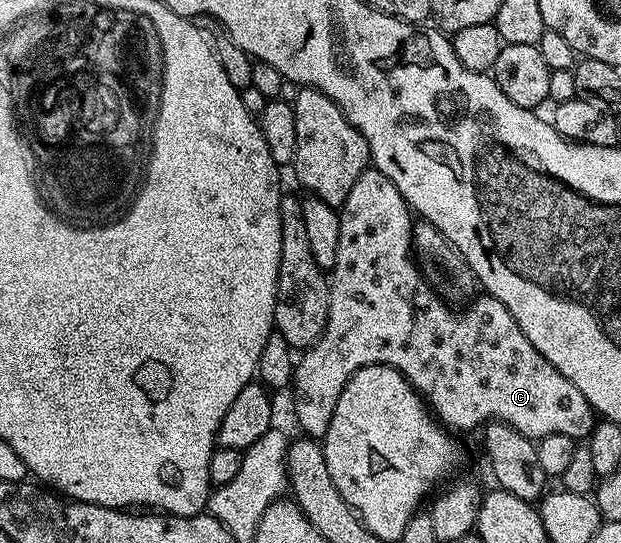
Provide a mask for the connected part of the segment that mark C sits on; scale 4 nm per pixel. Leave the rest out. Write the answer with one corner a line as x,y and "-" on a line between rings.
372,167
364,169
359,175
359,179
355,179
355,187
351,187
351,192
347,194
345,202
339,206
339,212
341,215
339,219
339,252
335,254
335,267
331,271
329,282
329,314
325,330
311,349
304,350
296,358
293,367
291,388
295,401
295,415
298,416
298,430
306,438
324,439
327,435
327,427
331,427
331,415
335,415
335,403
339,403
339,395
343,395
343,387
347,387
347,379
351,379
351,375
355,375
355,371
368,365
390,365
391,368
401,372
411,382
413,388
424,397
425,404
429,406
433,416
449,431
473,429
476,425
481,427
491,421
502,421
515,427
515,431
519,431
524,437
534,439
540,439
547,435
567,435
574,439
588,438
595,424
595,410
587,403
583,391
579,391
575,387
575,383
563,379
563,375
559,375
559,371
555,371
555,367
551,367
551,363
547,363
547,359
543,359
543,355
539,355
539,351
535,351
535,347
531,347
531,339
527,339
527,335
523,335
519,323
515,323
511,311
507,311
507,307
503,307
503,303
499,303
499,299
481,295
468,302
467,307
462,308
465,309
462,313
456,313
453,310
456,308
450,307
442,301
436,291
425,282
425,276
421,273
421,268
417,266
413,248
414,214
411,212
409,204
403,199
399,187
395,187
395,183
391,183
391,179
387,179
387,175
383,175
383,171

